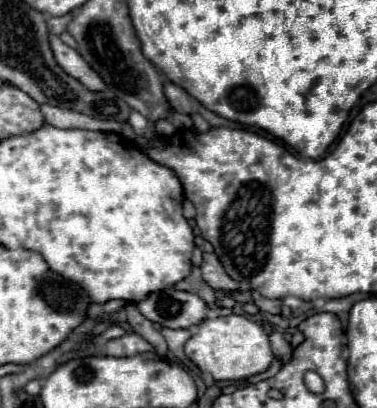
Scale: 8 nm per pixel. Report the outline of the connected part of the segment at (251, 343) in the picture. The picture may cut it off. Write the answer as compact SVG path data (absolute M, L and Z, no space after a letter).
M238 314L204 320L198 326L198 332L186 342L184 352L202 372L212 374L216 382L232 382L260 374L268 370L268 366L274 360L268 334L262 330L262 326Z

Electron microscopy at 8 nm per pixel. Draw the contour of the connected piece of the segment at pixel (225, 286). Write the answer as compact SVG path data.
M204 254L204 262L200 266L202 270L202 278L216 290L238 290L238 282L232 280L226 270L222 268L220 260L216 258L216 254Z

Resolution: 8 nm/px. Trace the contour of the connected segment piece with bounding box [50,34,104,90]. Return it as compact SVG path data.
M50 34L50 48L54 52L58 66L66 74L80 80L90 90L104 90L104 82L98 78L98 74L94 74L94 70L90 70L90 66L82 62L82 56L74 48L68 48L56 34Z

